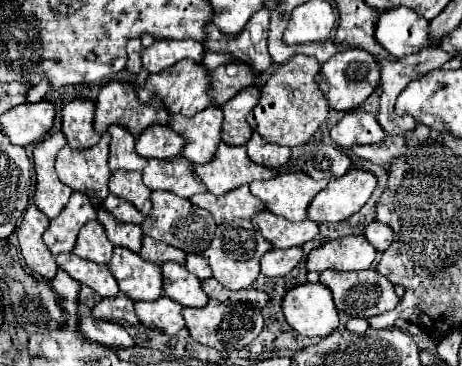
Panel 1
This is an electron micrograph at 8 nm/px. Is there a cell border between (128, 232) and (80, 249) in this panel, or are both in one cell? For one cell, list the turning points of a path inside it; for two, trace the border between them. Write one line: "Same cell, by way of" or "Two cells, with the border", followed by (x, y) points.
Two cells, with the border (97, 220), (104, 226), (108, 239), (110, 239), (110, 241), (115, 246)

